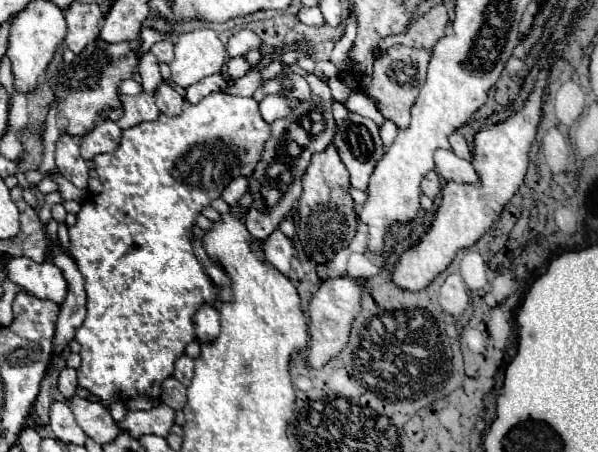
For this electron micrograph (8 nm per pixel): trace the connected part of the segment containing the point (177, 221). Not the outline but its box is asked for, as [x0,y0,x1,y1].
[69,92,271,410]

